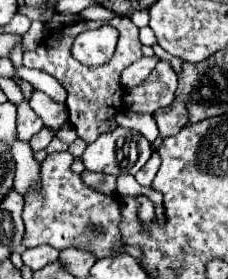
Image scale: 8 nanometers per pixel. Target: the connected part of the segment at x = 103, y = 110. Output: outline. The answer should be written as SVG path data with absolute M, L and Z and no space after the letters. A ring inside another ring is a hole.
M116 16L116 18L108 20L108 22L84 20L84 22L74 24L74 26L66 26L60 34L46 34L42 38L42 42L36 46L36 50L26 52L23 55L23 65L52 74L66 88L66 92L70 94L66 98L66 108L68 108L68 114L70 114L70 122L76 128L78 136L90 144L102 132L112 130L112 128L118 126L116 120L114 120L114 116L118 112L122 112L122 94L124 94L122 86L120 86L120 72L124 68L128 68L130 64L134 64L136 60L142 58L140 46L142 44L138 40L138 28L136 28L136 24L128 16ZM102 24L110 24L110 26L118 28L118 32L120 32L120 40L118 40L114 58L108 64L104 64L104 66L86 68L86 66L78 64L78 60L72 58L72 54L70 54L72 42L74 42L74 38L80 32L92 30L92 28L100 28Z

